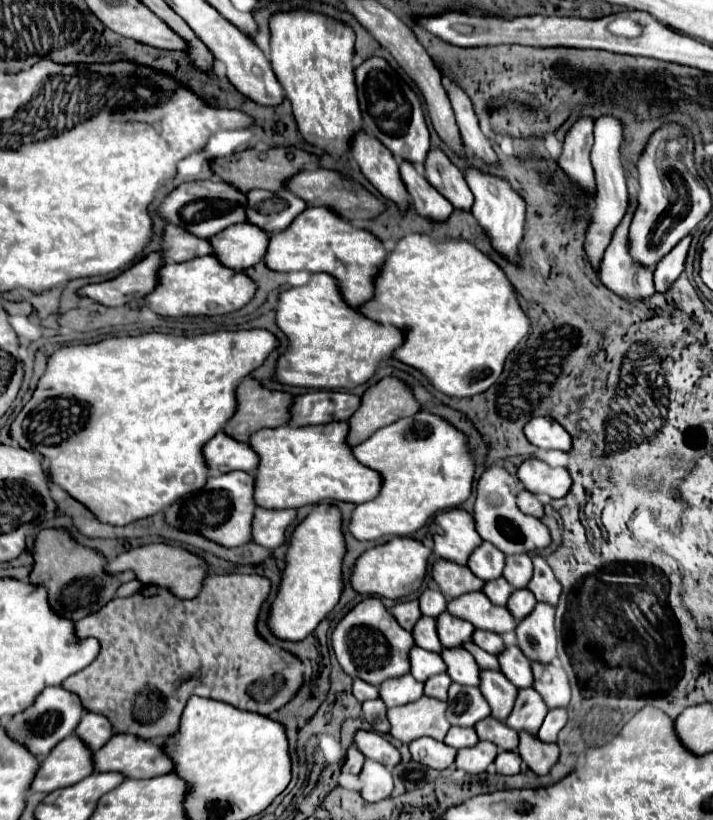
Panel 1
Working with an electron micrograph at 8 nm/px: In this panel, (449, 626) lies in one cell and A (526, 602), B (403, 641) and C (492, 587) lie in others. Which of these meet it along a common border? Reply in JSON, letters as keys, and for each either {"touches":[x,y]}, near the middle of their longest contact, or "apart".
{"A":"apart","B":"apart","C":"apart"}

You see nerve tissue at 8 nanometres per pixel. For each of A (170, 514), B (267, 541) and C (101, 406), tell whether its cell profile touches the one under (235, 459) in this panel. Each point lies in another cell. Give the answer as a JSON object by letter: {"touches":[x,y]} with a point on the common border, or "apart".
{"A":{"touches":[231,472]},"B":"apart","C":{"touches":[202,451]}}

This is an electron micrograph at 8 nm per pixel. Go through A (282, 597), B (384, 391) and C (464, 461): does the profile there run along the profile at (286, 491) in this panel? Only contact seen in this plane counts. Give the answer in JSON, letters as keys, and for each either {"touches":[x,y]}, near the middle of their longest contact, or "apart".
{"A":{"touches":[325,501]},"B":{"touches":[346,435]},"C":{"touches":[372,470]}}

